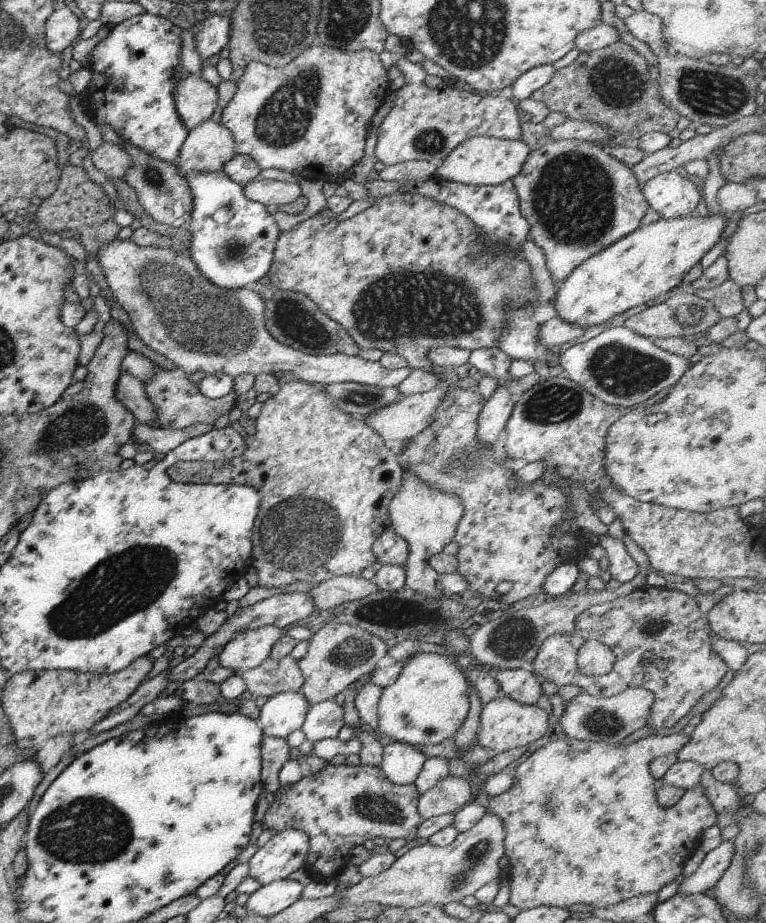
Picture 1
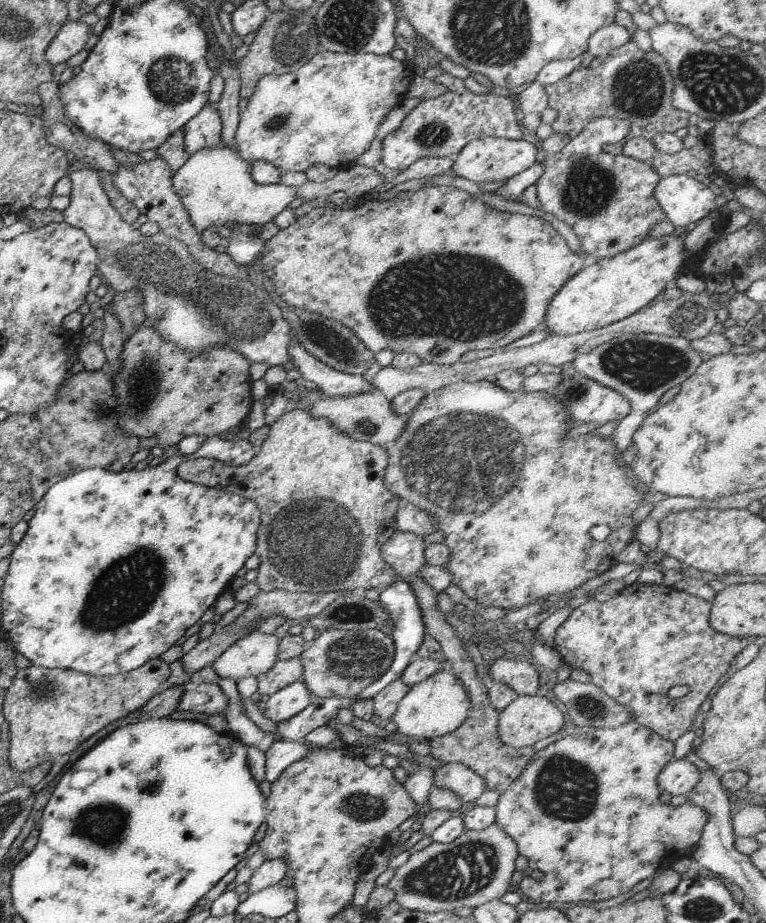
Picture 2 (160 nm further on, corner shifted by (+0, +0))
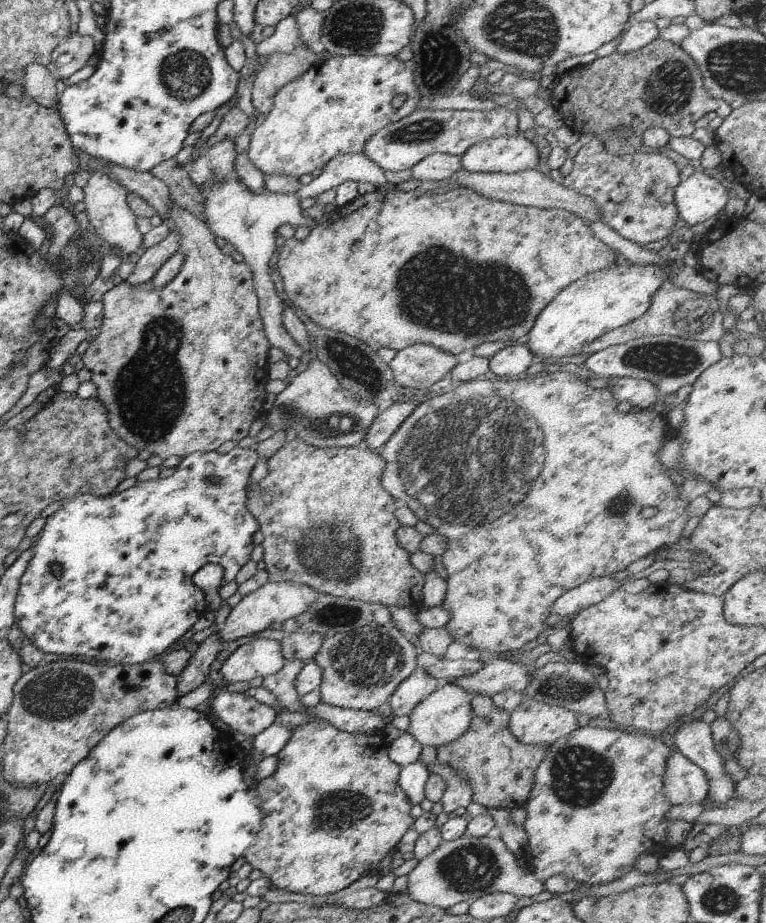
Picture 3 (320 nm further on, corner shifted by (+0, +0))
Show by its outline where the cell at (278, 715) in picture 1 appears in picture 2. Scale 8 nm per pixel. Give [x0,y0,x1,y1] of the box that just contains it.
[262,680,312,722]

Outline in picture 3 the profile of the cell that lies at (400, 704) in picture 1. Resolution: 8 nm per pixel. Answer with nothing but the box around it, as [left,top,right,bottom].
[407,682,472,747]

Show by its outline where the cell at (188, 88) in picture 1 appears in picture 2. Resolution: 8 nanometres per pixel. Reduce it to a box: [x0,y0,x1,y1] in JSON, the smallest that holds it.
[183,104,221,155]

